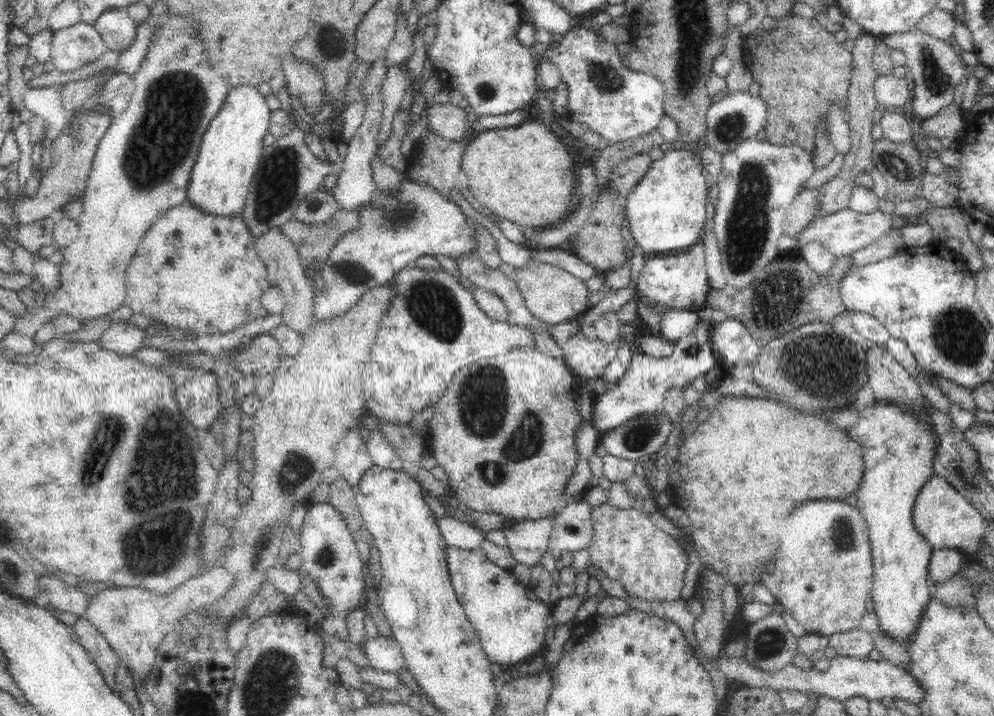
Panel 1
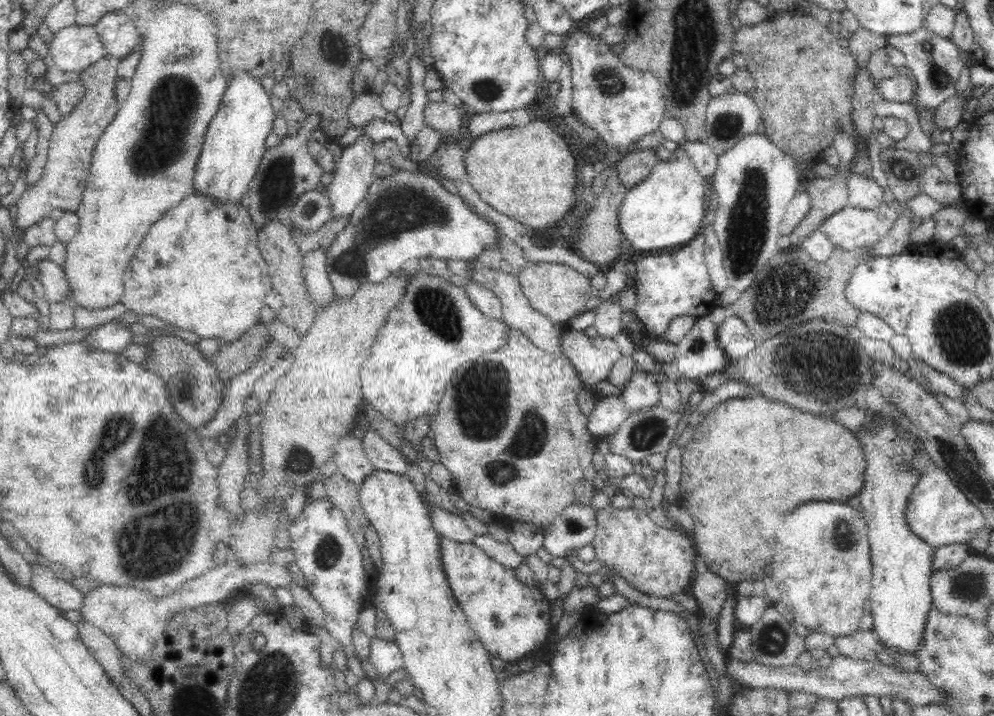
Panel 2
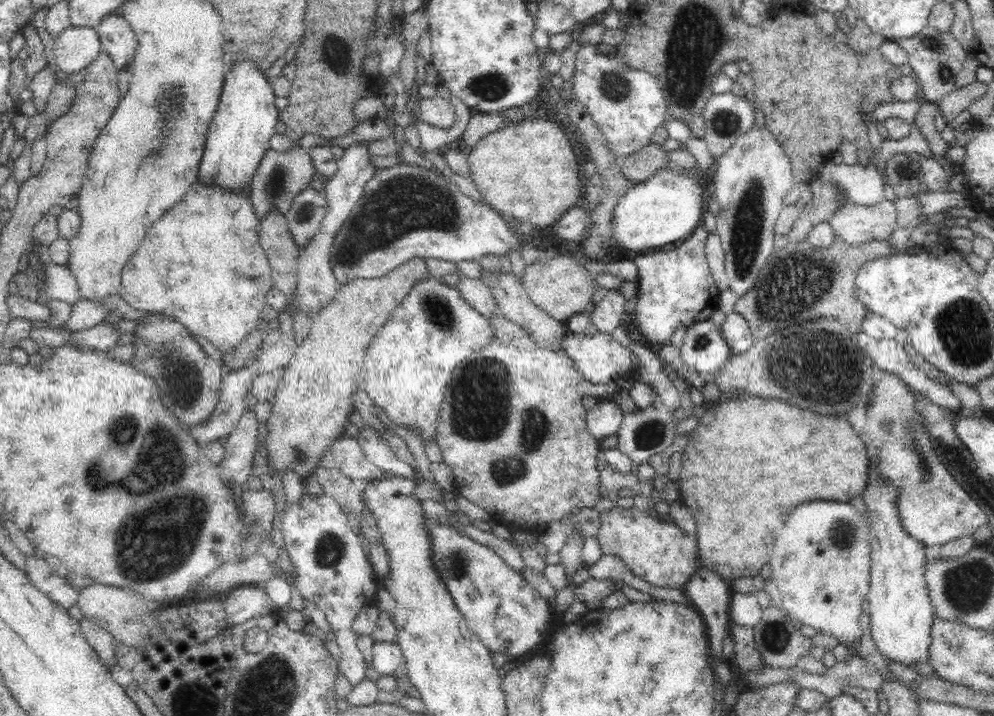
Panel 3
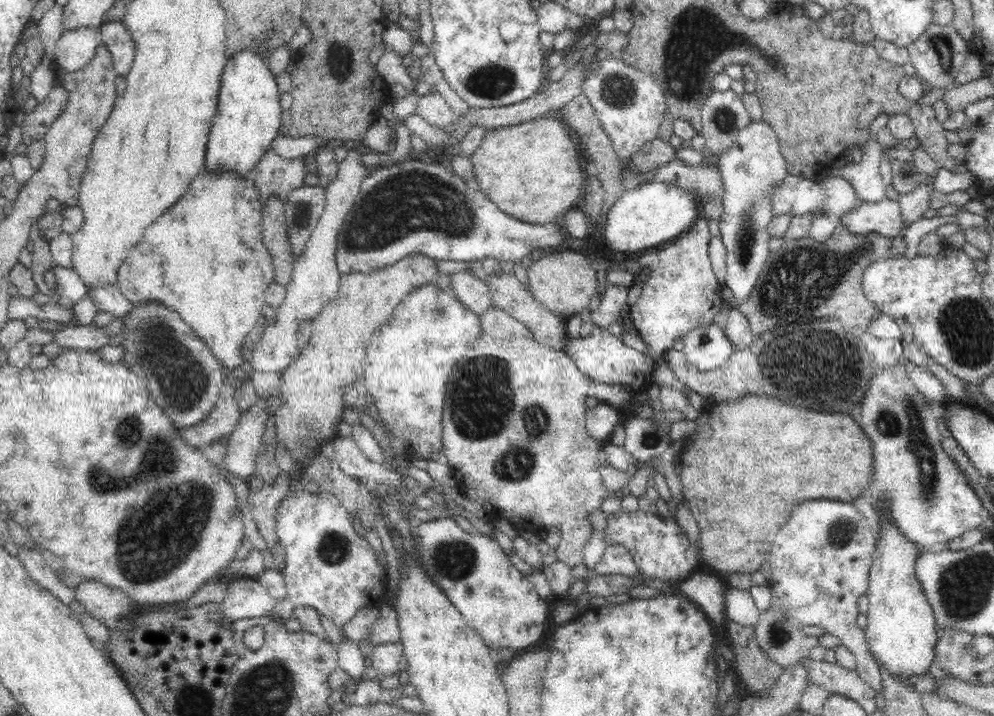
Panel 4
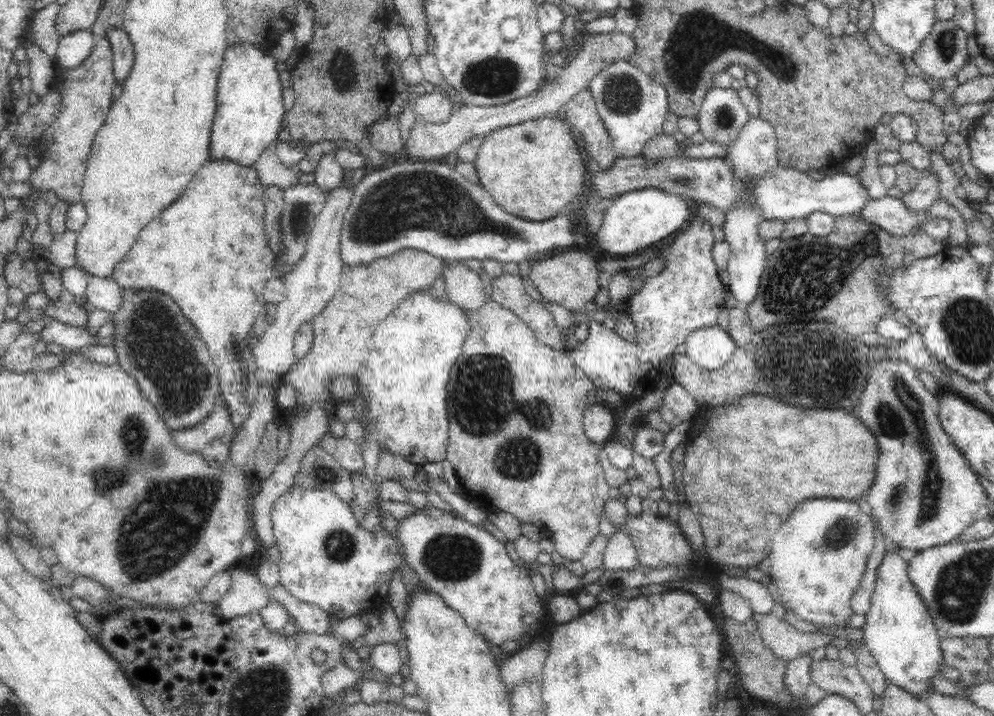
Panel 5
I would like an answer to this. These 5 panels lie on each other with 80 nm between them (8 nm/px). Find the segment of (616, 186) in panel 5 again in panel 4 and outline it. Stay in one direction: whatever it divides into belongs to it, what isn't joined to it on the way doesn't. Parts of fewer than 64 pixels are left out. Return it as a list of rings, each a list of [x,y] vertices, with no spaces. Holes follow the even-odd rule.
[[[674,158],[644,178],[636,178],[630,169],[623,167],[621,179],[624,180],[625,185],[629,186],[644,183],[651,179],[661,180],[684,190],[691,190],[694,194],[698,193],[704,196],[709,194],[710,198],[713,199],[720,197],[720,192],[722,192],[722,177],[720,177],[715,159],[704,160],[697,167],[687,167]]]

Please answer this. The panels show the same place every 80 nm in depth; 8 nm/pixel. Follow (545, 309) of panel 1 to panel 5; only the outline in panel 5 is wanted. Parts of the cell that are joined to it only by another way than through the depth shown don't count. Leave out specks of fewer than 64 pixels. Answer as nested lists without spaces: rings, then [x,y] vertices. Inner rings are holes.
[[[564,252],[544,261],[531,263],[529,278],[548,304],[560,305],[570,312],[578,312],[586,306],[586,302],[594,300],[598,292],[597,262],[584,252]]]

